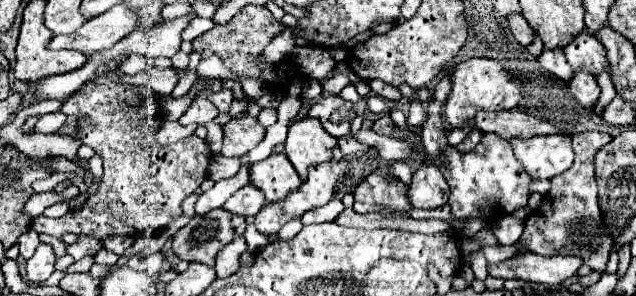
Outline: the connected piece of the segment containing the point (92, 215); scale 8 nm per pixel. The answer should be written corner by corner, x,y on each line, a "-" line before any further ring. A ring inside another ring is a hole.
119,68
89,80
63,102
61,112
67,120
59,134
79,138
85,146
91,146
95,154
103,158
105,178
101,180
99,190
89,196
79,210
67,212
61,218
49,218
43,214
35,218
31,226
37,232
55,238
75,232
97,240
107,236
159,234
169,222
181,216
183,200
197,192
199,184
205,180
211,160
207,142
191,134
171,146
157,144
155,132
159,132
163,120
157,120
157,112
149,108
143,94
137,92
137,86
123,82
-
81,114
87,114
91,124
77,130
75,122

